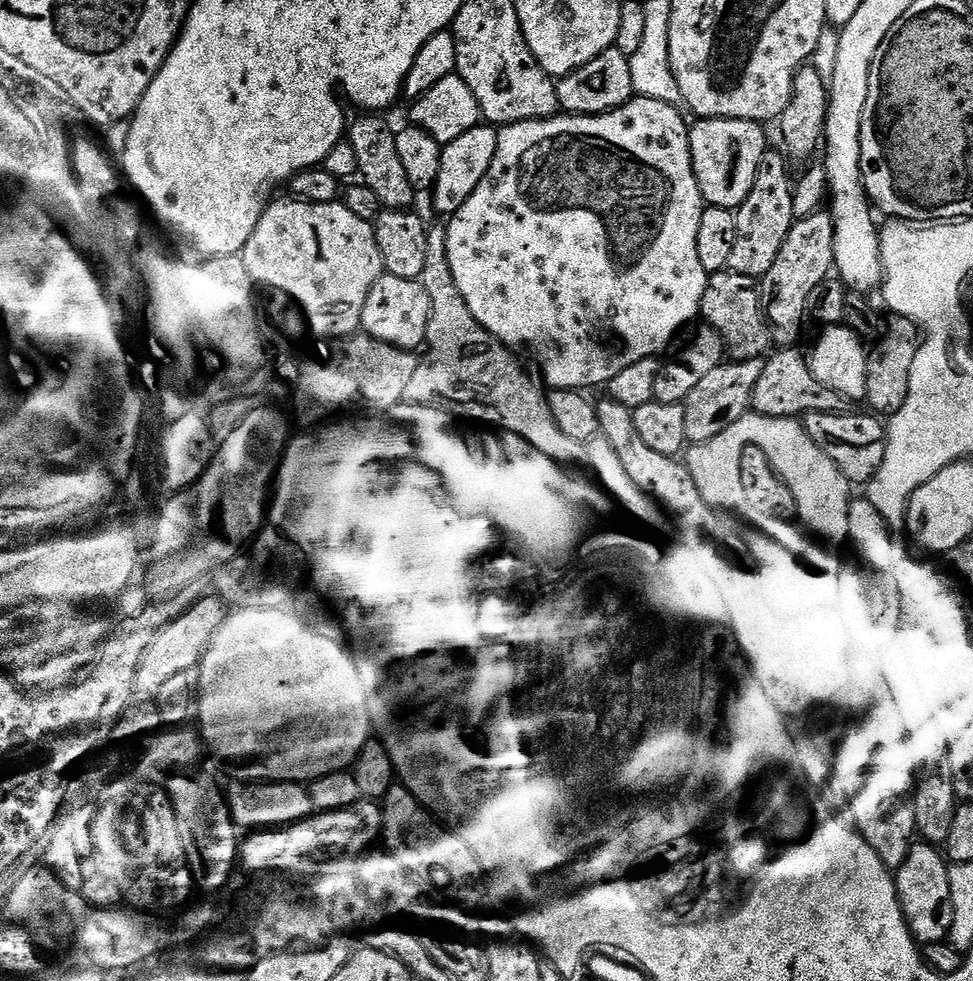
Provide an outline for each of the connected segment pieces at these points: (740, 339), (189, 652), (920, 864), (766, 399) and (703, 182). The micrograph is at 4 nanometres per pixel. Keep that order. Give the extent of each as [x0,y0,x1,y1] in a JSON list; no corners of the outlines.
[[700,270,774,360],[134,594,226,698],[895,842,954,945],[751,346,850,414],[688,118,769,208]]

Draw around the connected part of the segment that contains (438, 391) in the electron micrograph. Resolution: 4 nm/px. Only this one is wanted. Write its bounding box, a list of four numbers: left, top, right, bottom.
[406,227,590,464]

